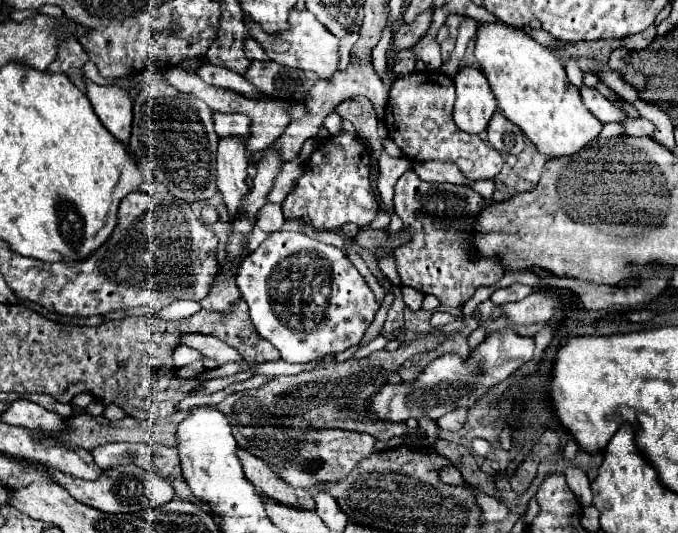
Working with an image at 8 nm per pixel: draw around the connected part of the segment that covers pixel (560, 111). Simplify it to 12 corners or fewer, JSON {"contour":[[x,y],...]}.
{"contour":[[479,25],[503,115],[547,157],[601,133],[549,47]]}

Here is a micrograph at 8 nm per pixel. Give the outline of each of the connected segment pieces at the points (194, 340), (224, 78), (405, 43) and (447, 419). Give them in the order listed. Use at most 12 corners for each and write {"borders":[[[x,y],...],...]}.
{"borders":[[[185,335],[185,345],[219,366],[241,363],[239,352],[209,335]],[[203,61],[197,75],[215,87],[261,99],[239,73]],[[433,11],[421,13],[415,23],[401,25],[393,49],[411,49],[433,21]],[[467,409],[443,415],[441,429],[459,431],[467,419]]]}

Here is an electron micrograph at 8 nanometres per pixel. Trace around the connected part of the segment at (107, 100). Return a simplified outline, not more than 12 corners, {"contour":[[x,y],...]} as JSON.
{"contour":[[83,79],[99,121],[119,141],[131,135],[131,99],[121,87]]}

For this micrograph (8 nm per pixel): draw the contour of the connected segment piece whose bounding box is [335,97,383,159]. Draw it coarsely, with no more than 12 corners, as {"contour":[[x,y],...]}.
{"contour":[[369,99],[337,105],[335,113],[353,123],[371,157],[383,153],[377,113]]}

